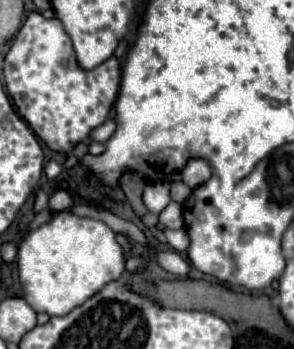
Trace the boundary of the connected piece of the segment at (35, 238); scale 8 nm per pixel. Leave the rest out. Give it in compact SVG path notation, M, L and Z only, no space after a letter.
M55 188L49 196L53 218L39 228L29 230L19 246L19 280L25 300L35 312L49 316L65 316L111 280L117 280L123 270L123 250L117 244L115 232L101 220L81 218L73 212L75 202L63 188Z

